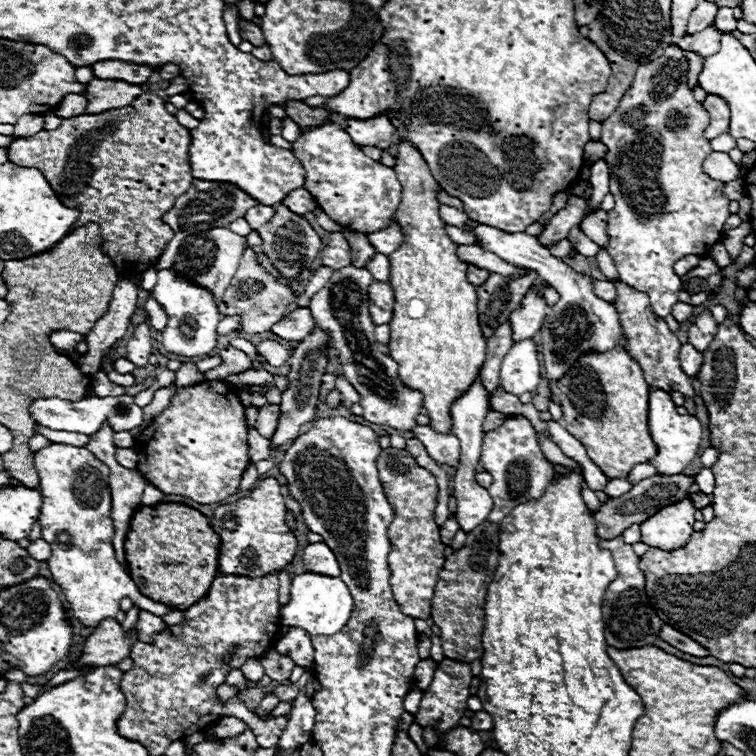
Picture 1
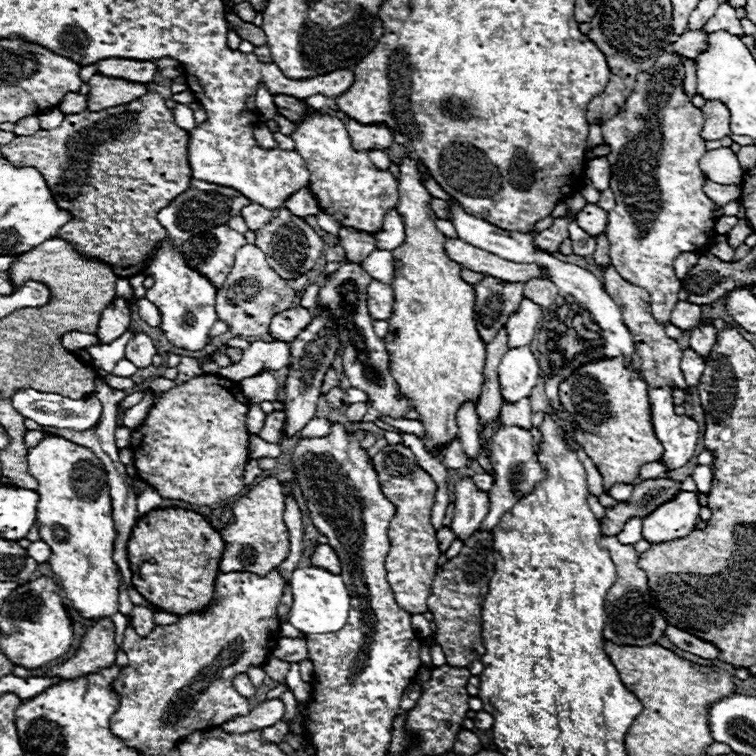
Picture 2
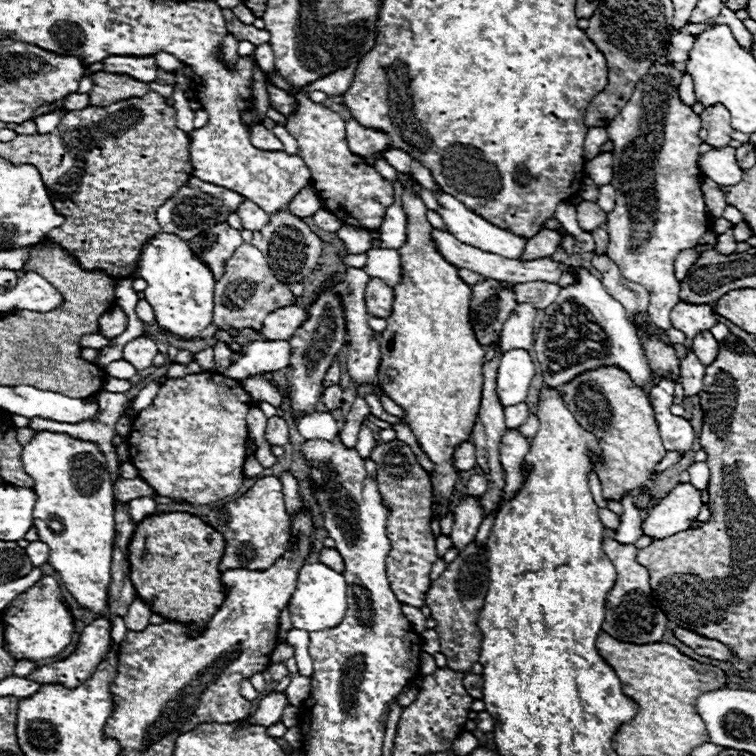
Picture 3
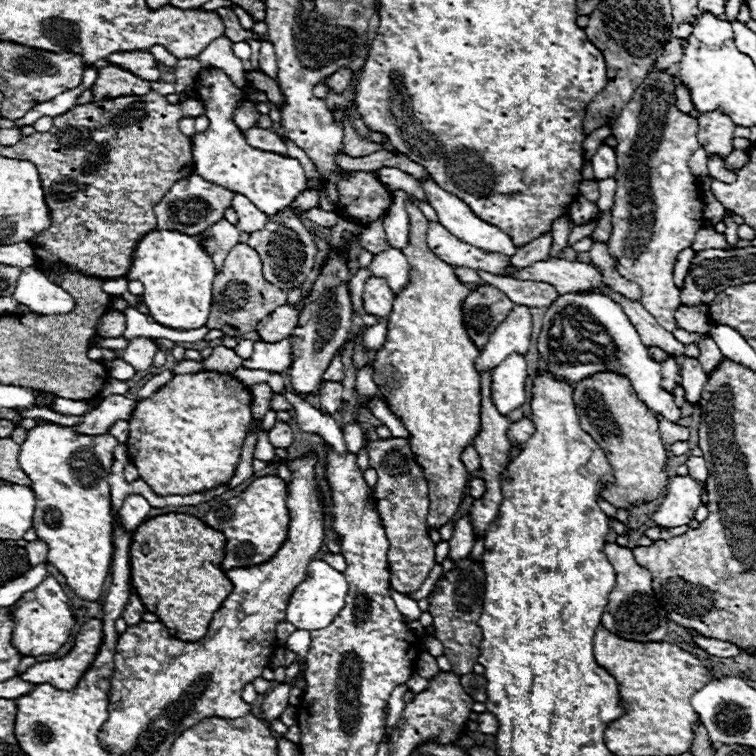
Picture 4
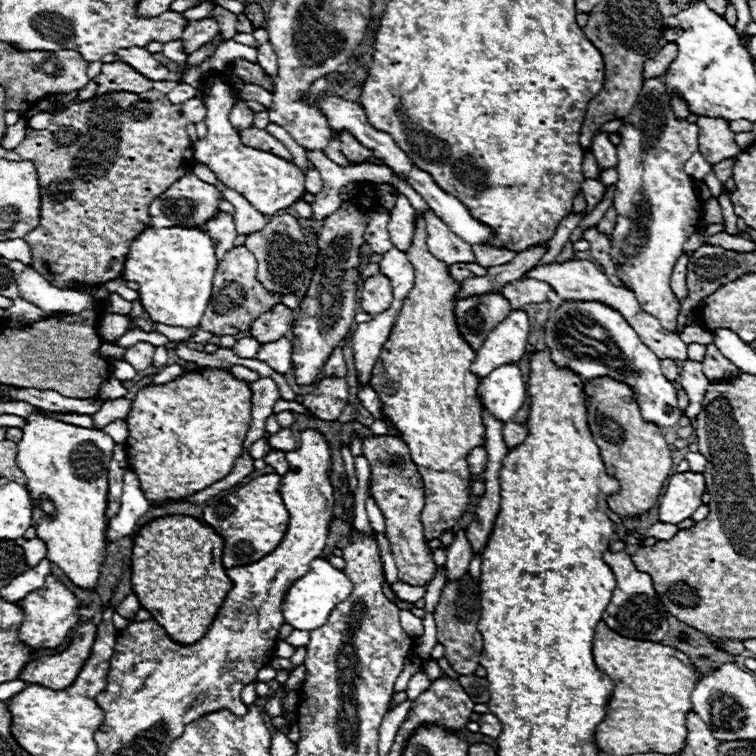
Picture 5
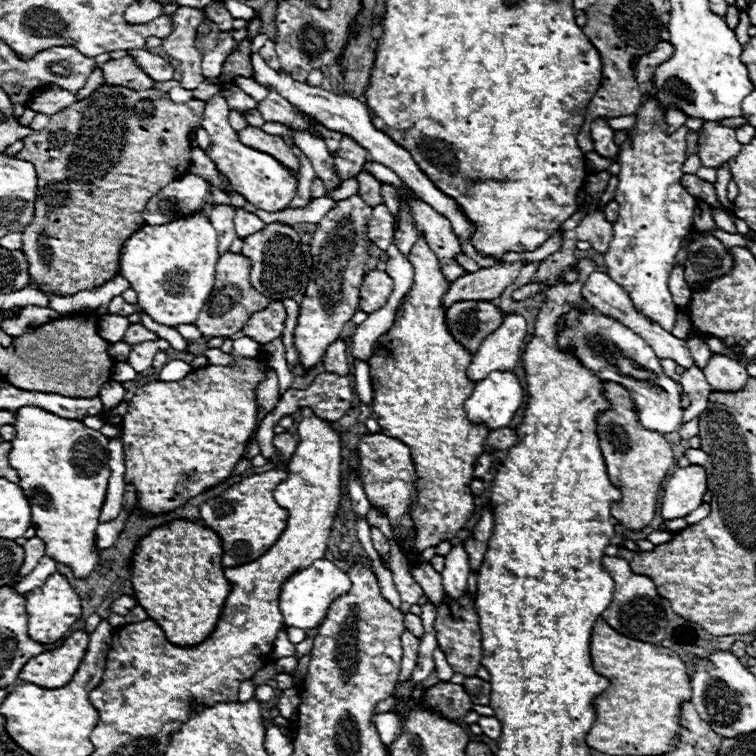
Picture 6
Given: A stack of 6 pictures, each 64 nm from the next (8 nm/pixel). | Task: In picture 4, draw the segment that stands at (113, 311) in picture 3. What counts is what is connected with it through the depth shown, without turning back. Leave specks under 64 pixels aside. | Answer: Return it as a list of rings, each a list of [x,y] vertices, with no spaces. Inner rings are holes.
[[[110,310],[98,320],[98,336],[102,338],[118,338],[126,330],[126,318],[118,310]]]

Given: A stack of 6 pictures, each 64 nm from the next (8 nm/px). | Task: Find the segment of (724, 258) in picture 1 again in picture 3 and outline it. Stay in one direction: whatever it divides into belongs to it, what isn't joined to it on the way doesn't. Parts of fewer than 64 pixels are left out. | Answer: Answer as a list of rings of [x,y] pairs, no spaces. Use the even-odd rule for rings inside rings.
[[[732,230],[720,234],[716,238],[716,244],[714,244],[714,250],[718,250],[720,254],[732,254],[734,252],[734,236],[732,236]]]

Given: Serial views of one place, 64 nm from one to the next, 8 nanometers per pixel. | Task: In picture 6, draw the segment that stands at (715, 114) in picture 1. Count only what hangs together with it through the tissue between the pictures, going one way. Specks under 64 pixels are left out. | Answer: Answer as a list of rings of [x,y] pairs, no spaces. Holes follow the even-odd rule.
[[[704,122],[698,142],[698,156],[704,166],[718,168],[722,162],[728,162],[740,152],[740,144],[736,140],[736,132],[732,128],[722,126],[720,122]]]

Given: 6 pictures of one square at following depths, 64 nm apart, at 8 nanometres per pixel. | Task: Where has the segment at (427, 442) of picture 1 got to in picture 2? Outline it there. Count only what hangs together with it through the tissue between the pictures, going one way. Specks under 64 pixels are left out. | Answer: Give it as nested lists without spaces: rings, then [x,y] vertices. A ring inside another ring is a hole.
[[[382,418],[384,422],[388,422],[388,424],[392,424],[394,428],[398,428],[398,430],[402,430],[402,432],[410,432],[410,434],[416,434],[416,436],[420,436],[422,440],[426,438],[426,430],[424,430],[424,426],[420,424],[420,422],[416,422],[416,420],[392,420],[392,418]],[[452,440],[446,448],[442,448],[436,458],[446,466],[446,468],[466,468],[468,462],[466,462],[466,456],[462,454],[462,444],[458,440]]]

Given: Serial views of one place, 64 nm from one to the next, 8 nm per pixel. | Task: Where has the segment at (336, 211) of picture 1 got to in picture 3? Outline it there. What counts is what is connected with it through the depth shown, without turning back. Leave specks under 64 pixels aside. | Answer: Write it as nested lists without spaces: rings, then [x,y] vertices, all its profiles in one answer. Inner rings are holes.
[[[296,94],[298,108],[288,116],[288,132],[298,142],[298,154],[312,172],[312,188],[318,192],[322,206],[332,212],[342,224],[362,230],[378,230],[386,208],[394,202],[394,186],[374,166],[364,162],[364,156],[350,152],[346,142],[344,120],[326,106],[310,102],[308,96]]]

